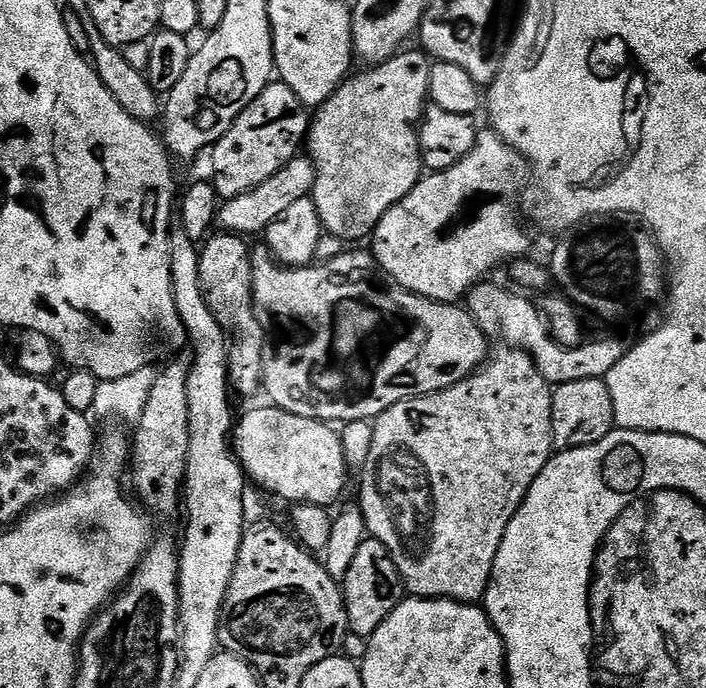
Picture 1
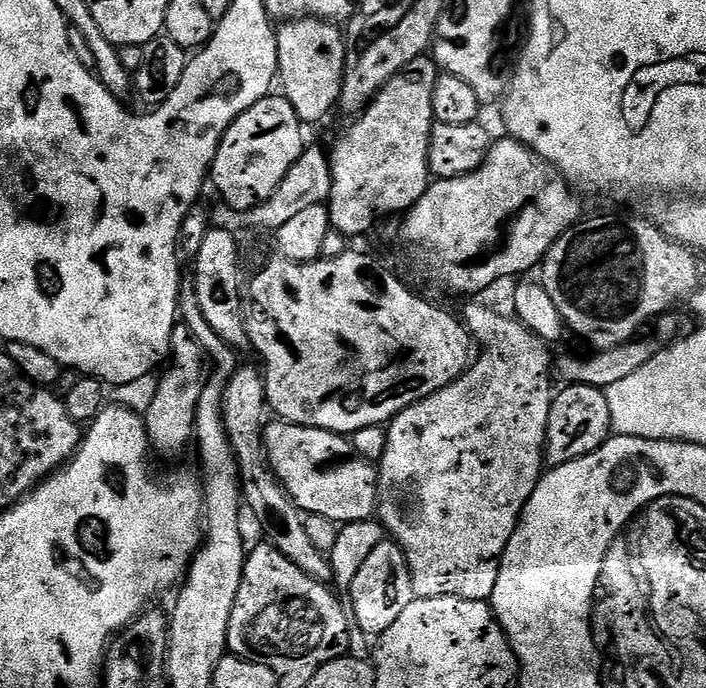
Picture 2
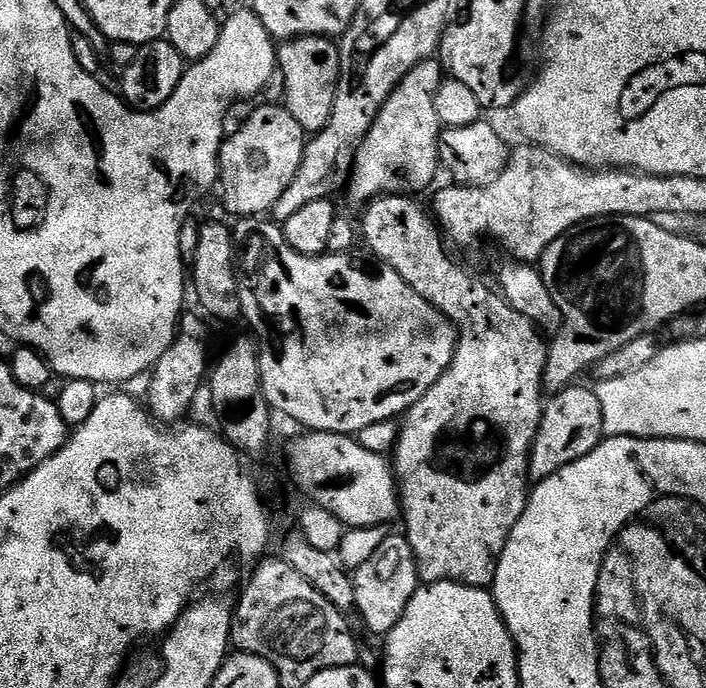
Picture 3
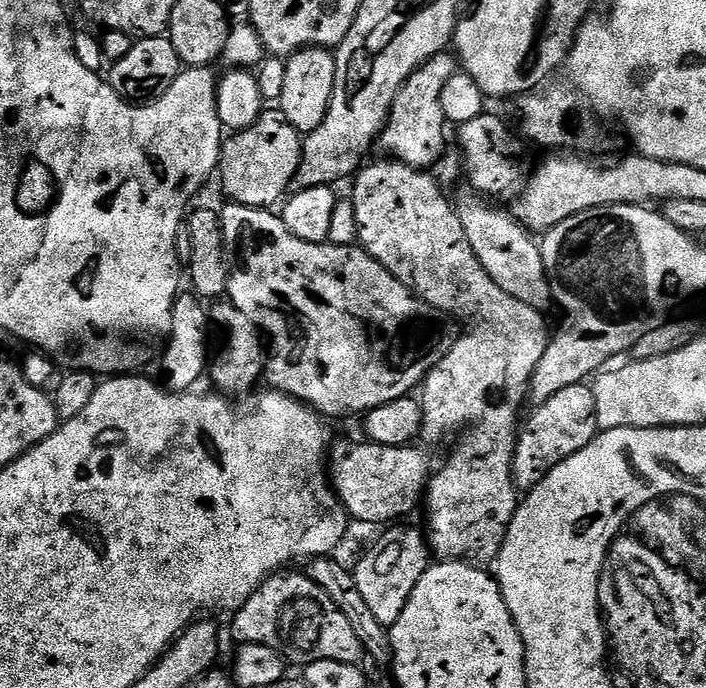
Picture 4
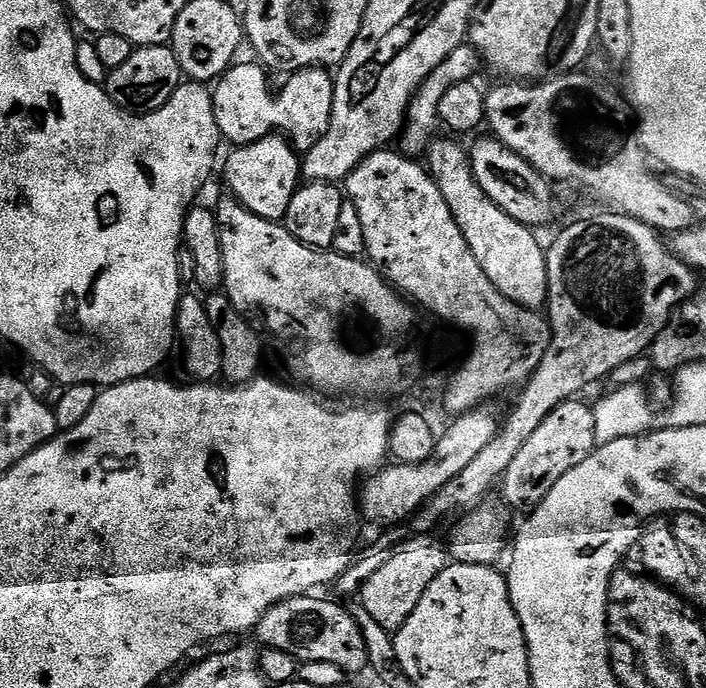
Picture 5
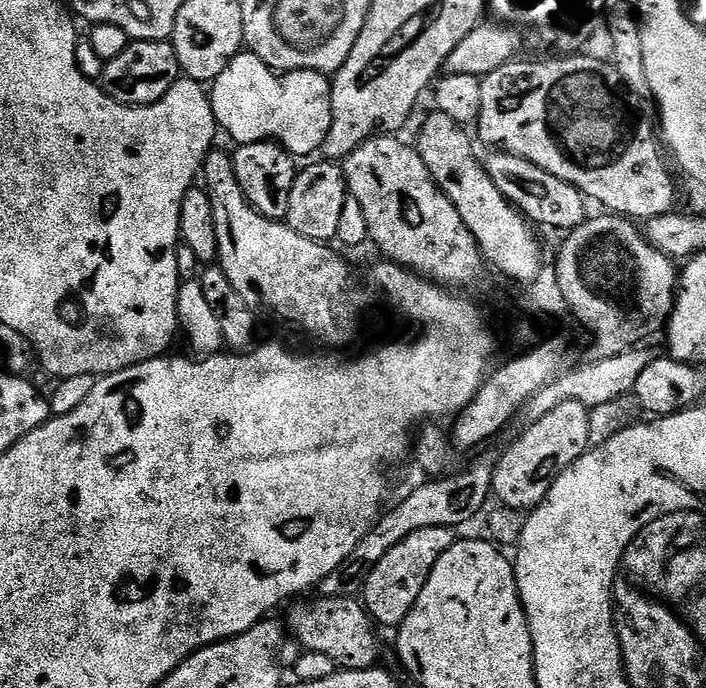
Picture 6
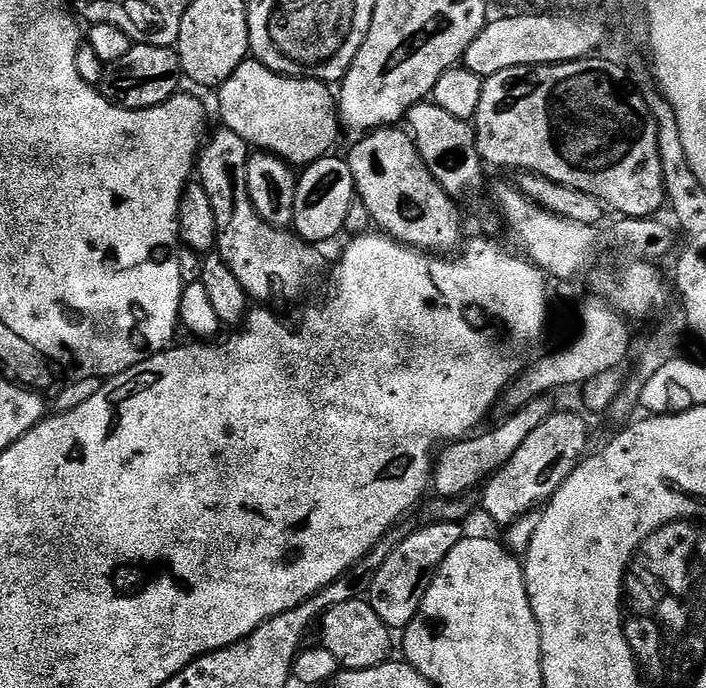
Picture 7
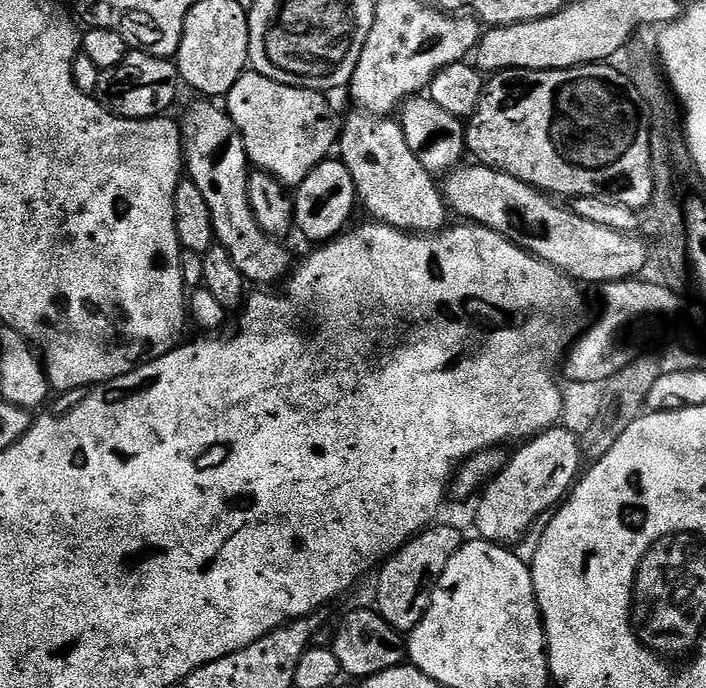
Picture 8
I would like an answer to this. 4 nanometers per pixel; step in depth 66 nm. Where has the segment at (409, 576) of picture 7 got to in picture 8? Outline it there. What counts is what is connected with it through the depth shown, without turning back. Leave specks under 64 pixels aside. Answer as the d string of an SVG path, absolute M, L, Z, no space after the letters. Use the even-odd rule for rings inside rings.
M439 524L429 526L413 536L383 561L384 569L383 564L379 569L381 572L376 580L375 611L401 634L407 634L414 626L418 626L422 614L428 609L428 597L436 586L436 580L442 570L446 570L446 562L450 562L452 555L466 543L466 536L454 525Z

